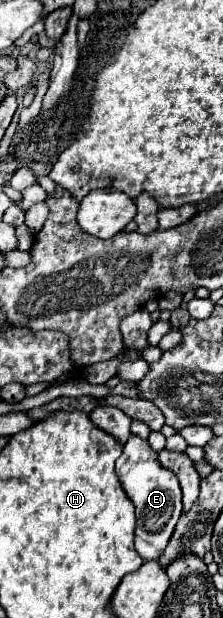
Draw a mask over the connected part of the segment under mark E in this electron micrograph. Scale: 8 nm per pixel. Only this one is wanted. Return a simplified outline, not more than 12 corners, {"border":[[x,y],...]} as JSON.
{"border":[[136,435],[116,475],[136,507],[134,549],[156,561],[182,511],[178,477]]}

